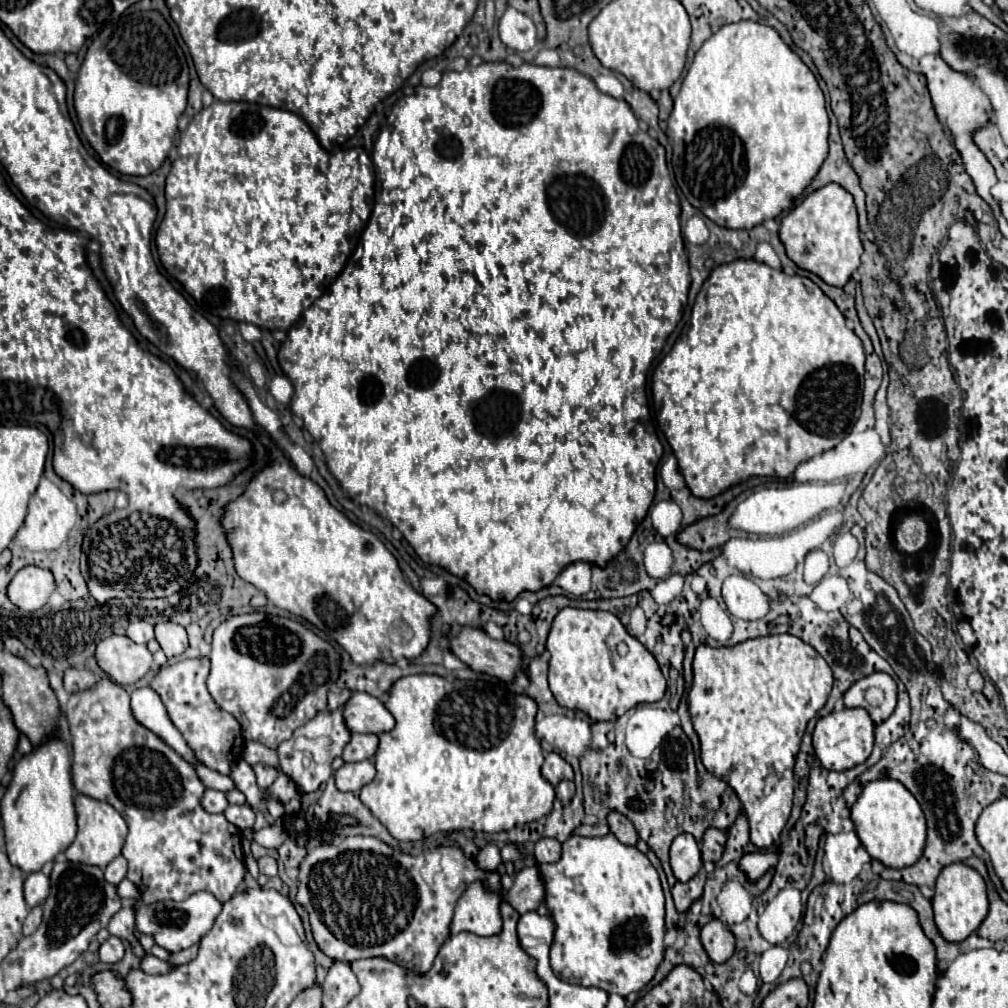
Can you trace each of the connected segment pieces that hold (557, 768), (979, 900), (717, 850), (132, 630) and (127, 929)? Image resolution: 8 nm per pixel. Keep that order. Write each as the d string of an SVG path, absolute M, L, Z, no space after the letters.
M551 751L551 753L545 755L545 761L543 761L543 765L541 765L541 775L543 775L553 787L557 787L559 781L563 781L563 779L573 779L573 769L571 769L571 765L569 765L559 753Z
M951 863L947 865L937 883L935 883L935 897L933 897L933 911L935 911L935 923L939 927L939 933L947 941L963 941L971 933L977 931L977 927L983 923L989 911L989 901L987 901L987 887L979 871L965 863Z
M715 827L707 829L705 831L705 837L703 837L703 845L701 845L701 851L703 851L703 859L705 861L713 861L717 863L723 855L723 849L725 849L725 841L727 841L727 835Z
M144 619L130 622L127 626L127 635L135 641L135 643L149 643L155 635L153 635L153 625Z
M127 905L117 915L113 915L107 929L109 929L111 935L117 935L121 939L129 939L135 931L135 911L133 911L133 907Z

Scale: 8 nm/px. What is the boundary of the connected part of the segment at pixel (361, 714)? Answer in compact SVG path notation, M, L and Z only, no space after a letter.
M353 693L345 705L345 721L353 733L387 733L395 727L387 707L369 693Z

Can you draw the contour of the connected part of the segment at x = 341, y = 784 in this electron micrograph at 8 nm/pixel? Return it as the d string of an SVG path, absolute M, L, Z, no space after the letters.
M373 761L345 763L339 771L335 771L335 783L339 791L359 791L363 785L373 781L375 765Z

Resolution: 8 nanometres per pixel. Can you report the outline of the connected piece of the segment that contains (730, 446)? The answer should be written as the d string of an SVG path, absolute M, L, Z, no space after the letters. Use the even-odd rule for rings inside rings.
M735 259L731 263L719 265L711 271L709 279L703 283L691 313L689 327L673 345L673 351L659 363L653 373L653 409L657 415L657 423L665 433L677 461L681 475L685 477L687 487L693 495L711 497L729 489L735 483L749 479L751 475L775 475L779 479L787 479L793 475L795 467L801 461L807 461L837 443L851 431L861 411L861 393L863 393L863 375L865 375L865 353L861 339L847 327L843 313L835 307L835 303L823 295L823 291L807 277L801 275L785 275L783 271L771 269L765 263L755 259Z

